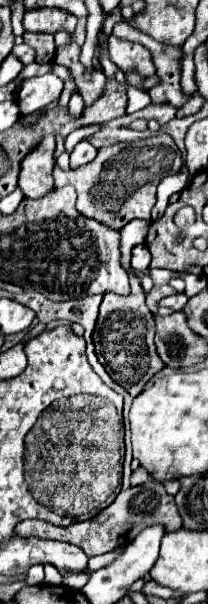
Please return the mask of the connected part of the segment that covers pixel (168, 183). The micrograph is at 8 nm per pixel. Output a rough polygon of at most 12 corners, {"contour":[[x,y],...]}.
{"contour":[[186,169],[164,177],[158,185],[158,201],[152,219],[162,217],[172,193],[188,185]]}

